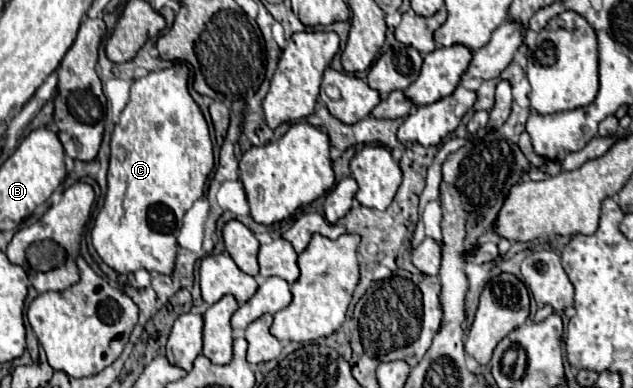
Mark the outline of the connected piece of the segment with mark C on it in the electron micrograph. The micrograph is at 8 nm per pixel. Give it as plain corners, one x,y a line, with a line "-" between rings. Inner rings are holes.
175,63
169,69
153,71
141,79
135,79
131,85
131,99
121,113
119,125
115,125
107,175
109,191
103,209
95,219
91,239
99,257
117,273
147,269
171,275
179,249
177,231
183,215
205,193
205,183
215,165
213,145
209,139
207,121
199,105
189,95
187,83
189,67
185,63

